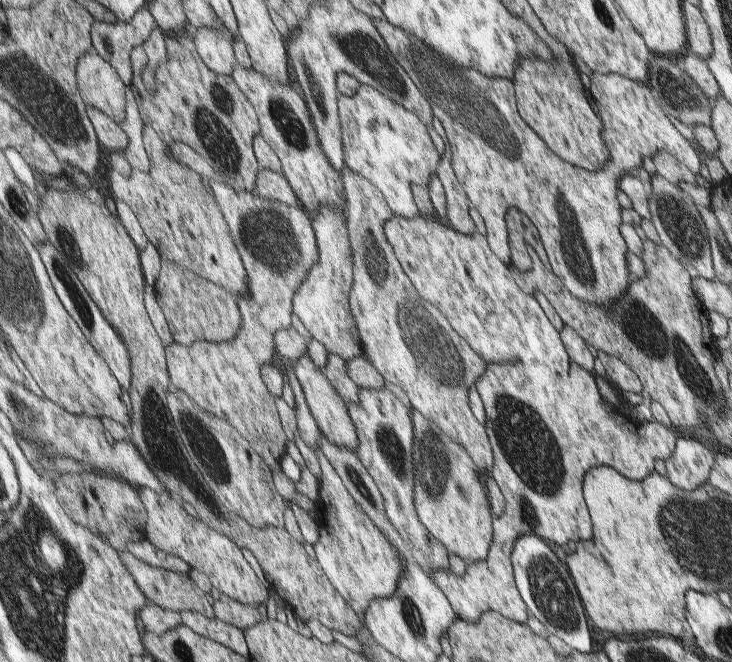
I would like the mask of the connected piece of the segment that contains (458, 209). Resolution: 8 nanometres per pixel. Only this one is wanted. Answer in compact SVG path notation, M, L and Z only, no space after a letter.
M444 150L442 153L437 175L445 192L447 224L462 234L476 234L478 230L469 214L469 198L451 165L451 152Z

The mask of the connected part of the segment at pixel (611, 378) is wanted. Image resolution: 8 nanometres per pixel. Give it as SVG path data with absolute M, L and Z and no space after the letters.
M598 352L606 370L605 378L618 390L640 394L643 389L642 379L638 378L637 373L629 367L621 358Z

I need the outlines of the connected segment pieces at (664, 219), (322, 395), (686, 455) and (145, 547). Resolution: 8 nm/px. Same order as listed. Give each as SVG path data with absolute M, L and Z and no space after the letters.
M657 173L651 176L651 182L648 185L648 206L650 207L650 218L656 232L658 233L662 245L670 250L671 255L679 260L686 270L688 270L691 278L705 278L715 280L715 270L709 242L709 235L704 226L704 220L698 205L693 199L689 199L679 185L668 182L665 178Z
M306 352L295 364L294 372L296 372L300 386L302 386L302 392L304 392L306 404L312 412L312 418L316 420L321 434L326 436L326 440L330 444L344 446L344 448L355 452L358 448L358 438L356 438L357 432L354 432L353 420L350 420L350 416L348 416L349 410L346 410L346 404L342 402L342 396L334 390L333 383L330 382L329 378L326 378L325 368L318 368Z
M679 433L674 454L664 461L666 478L682 490L696 490L708 484L715 458L694 435Z
M148 538L142 541L129 541L127 550L135 554L140 560L158 568L173 570L180 574L189 574L193 568L186 560L178 555L170 554L169 551L162 550L154 542L150 542Z

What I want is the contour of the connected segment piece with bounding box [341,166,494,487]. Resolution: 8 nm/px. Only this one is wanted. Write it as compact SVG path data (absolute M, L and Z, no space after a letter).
M348 166L341 170L342 182L346 192L345 204L346 227L349 232L350 246L353 251L353 283L350 289L349 307L356 323L363 352L367 360L383 376L388 387L394 394L407 400L414 410L430 422L434 422L448 438L464 446L481 471L481 479L487 487L488 478L492 477L494 468L493 446L490 442L488 429L478 422L477 416L470 408L470 387L476 386L486 370L490 369L490 362L474 351L473 348L454 330L449 318L438 310L434 303L426 302L418 294L409 275L398 262L393 246L386 240L385 222L394 218L394 210L386 202L385 195L377 186L368 182L362 174L352 172Z

